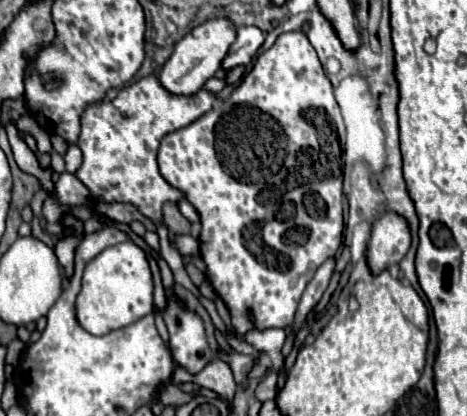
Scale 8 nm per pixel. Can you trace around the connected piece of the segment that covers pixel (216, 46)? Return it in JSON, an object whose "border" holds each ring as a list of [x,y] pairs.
{"border":[[[212,18],[204,24],[196,26],[190,34],[186,34],[174,48],[172,56],[166,60],[166,64],[160,70],[160,84],[172,92],[172,94],[194,94],[198,92],[206,80],[214,78],[218,68],[222,66],[222,58],[228,54],[228,48],[232,46],[236,38],[236,26],[228,18]]]}

